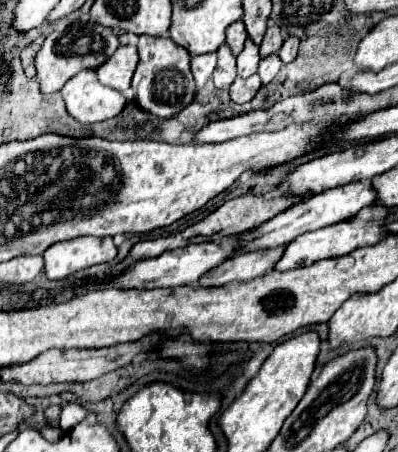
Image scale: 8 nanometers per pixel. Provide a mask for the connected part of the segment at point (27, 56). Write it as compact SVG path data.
M33 42L33 44L29 44L29 46L25 46L23 50L21 50L21 64L23 64L23 70L25 70L25 76L29 76L29 78L35 78L35 56L37 56L37 52L39 52L39 44L37 42Z

